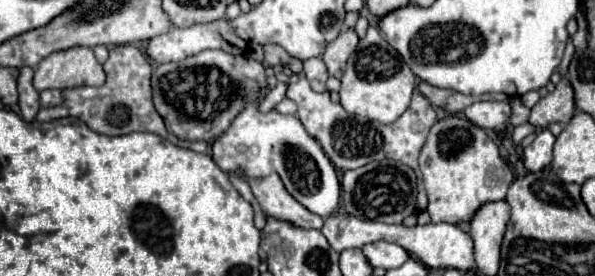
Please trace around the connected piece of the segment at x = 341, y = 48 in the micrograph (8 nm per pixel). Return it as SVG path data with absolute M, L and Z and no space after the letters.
M343 29L339 33L339 37L333 43L329 43L329 47L323 53L323 61L325 61L331 77L339 79L343 75L347 59L355 51L357 41L359 41L359 37L357 37L355 29Z

